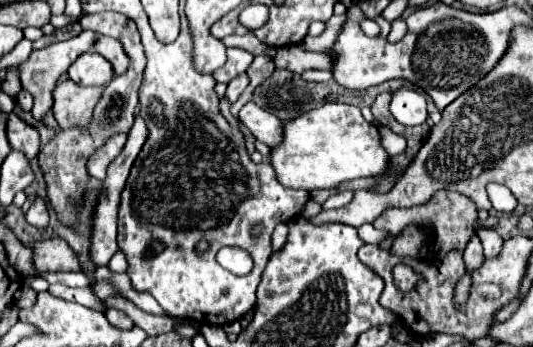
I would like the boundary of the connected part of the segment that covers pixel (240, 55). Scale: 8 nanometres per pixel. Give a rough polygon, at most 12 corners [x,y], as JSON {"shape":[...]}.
{"shape":[[227,49],[225,67],[213,73],[215,81],[227,83],[245,73],[253,55],[243,49]]}

